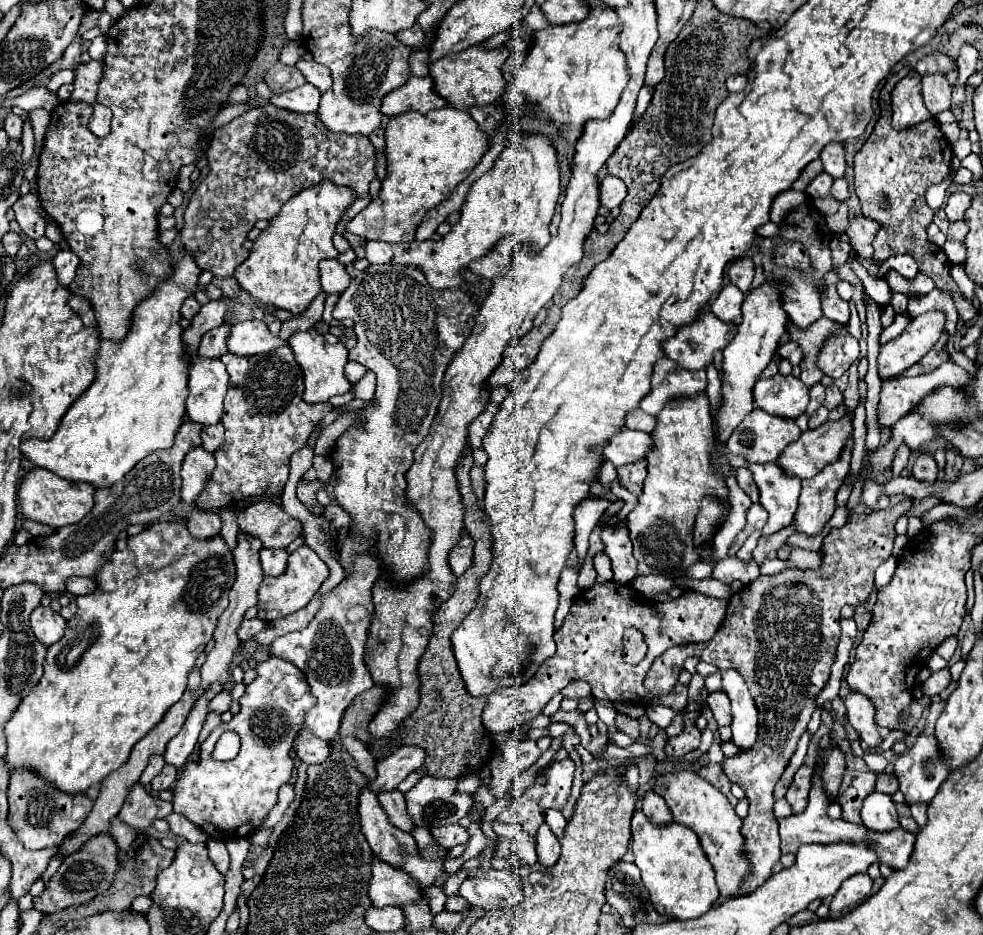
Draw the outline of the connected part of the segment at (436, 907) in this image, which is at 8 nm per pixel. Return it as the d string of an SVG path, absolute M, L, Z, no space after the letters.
M434 885L429 886L425 890L426 896L429 898L430 911L433 916L445 909L446 895L441 891L442 889L432 889Z

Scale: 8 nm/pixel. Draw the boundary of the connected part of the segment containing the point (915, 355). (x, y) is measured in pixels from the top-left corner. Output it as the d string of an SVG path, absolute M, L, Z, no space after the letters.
M929 311L919 317L913 317L905 331L881 345L879 351L879 375L881 377L899 377L911 365L915 365L921 357L929 353L929 349L939 341L945 327L943 311Z

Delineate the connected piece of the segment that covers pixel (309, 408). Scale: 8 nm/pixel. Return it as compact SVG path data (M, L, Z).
M283 345L271 353L265 355L253 355L253 357L239 357L233 353L225 353L221 361L227 365L229 371L229 391L225 397L225 411L221 417L221 423L225 427L225 443L215 451L217 467L207 481L205 489L195 499L195 505L205 511L217 511L221 507L233 505L237 501L259 497L259 499L273 499L281 493L283 485L287 483L289 475L289 459L291 455L307 445L307 439L315 425L333 409L331 405L317 403L309 405L303 401L303 371L299 363L293 357L293 351L289 345Z

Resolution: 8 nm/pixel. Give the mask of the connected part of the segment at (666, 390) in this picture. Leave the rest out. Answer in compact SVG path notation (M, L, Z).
M663 357L659 363L655 363L651 391L641 399L639 407L649 415L657 415L669 399L693 397L699 391L705 391L705 387L705 371L687 371L675 361Z

